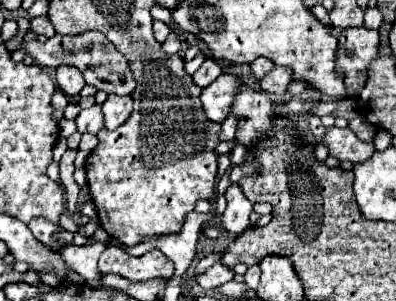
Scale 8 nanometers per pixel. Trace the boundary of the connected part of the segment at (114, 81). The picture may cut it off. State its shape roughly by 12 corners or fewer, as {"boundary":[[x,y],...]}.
{"boundary":[[100,32],[22,40],[38,66],[76,66],[106,94],[132,94],[126,58]]}

